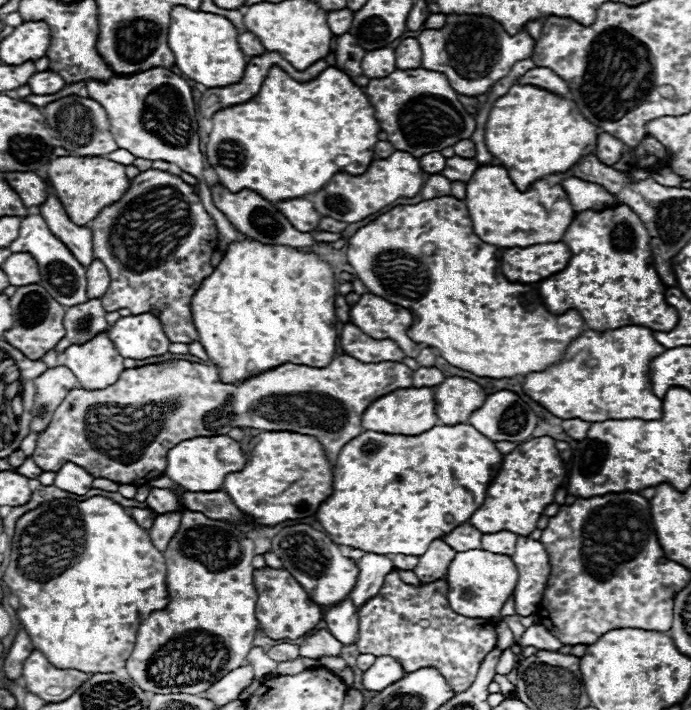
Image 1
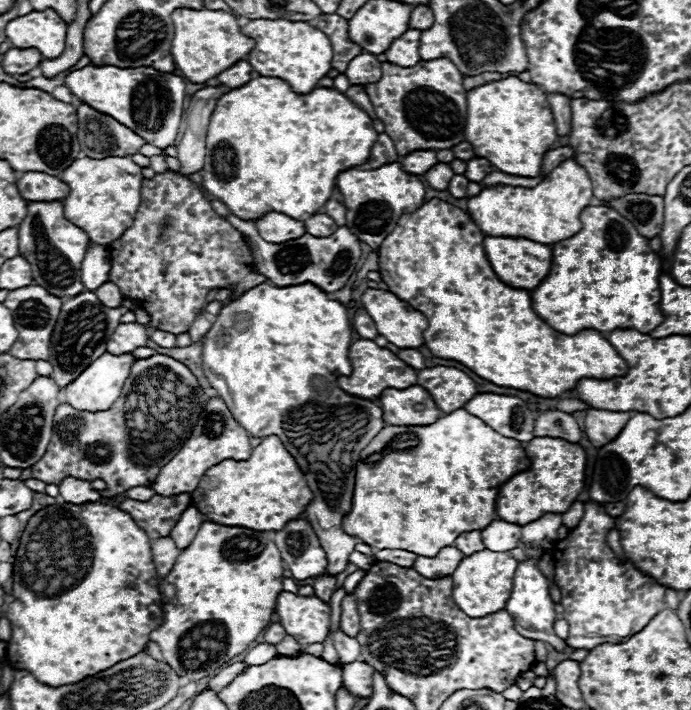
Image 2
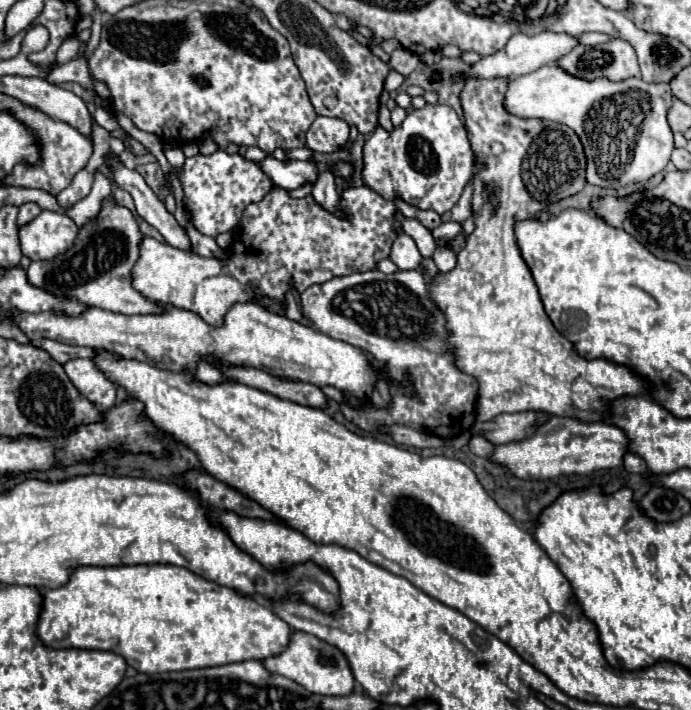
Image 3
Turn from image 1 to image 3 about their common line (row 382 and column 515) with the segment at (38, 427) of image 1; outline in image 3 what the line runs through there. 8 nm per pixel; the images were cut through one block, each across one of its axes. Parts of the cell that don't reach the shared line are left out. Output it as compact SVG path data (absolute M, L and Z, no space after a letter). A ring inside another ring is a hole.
M540 32L534 36L526 36L526 34L514 34L510 38L510 42L496 54L492 56L484 56L480 62L476 62L470 72L466 74L468 78L516 78L528 72L534 72L536 68L544 66L544 64L554 64L556 60L560 60L560 56L566 56L572 48L576 48L580 44L580 40L576 36L570 36L566 32Z

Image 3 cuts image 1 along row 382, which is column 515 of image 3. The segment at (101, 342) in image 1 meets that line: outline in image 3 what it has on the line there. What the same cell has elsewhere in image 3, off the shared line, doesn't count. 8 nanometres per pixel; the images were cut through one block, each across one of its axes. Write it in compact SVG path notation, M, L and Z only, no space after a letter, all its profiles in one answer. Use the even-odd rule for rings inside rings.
M548 64L548 66L538 68L536 72L510 80L508 92L506 92L506 108L512 114L520 118L554 120L554 122L570 126L584 144L584 152L588 158L586 180L602 188L618 188L630 182L642 182L666 168L670 154L674 150L672 130L668 124L668 108L672 106L672 100L674 96L672 96L670 84L644 82L640 76L632 76L620 82L612 82L604 78L580 80L576 76L568 76L568 72L564 72L564 68L560 68L558 64Z

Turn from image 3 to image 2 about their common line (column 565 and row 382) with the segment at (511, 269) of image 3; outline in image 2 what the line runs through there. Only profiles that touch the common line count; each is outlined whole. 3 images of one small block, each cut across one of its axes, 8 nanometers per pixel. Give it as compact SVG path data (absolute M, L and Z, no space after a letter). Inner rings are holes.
M358 340L350 346L350 360L352 360L352 376L338 376L338 386L350 394L370 402L376 402L386 388L408 388L416 384L416 370L404 364L396 354L386 348L376 346L372 340ZM164 354L136 360L116 404L108 412L80 412L70 404L56 408L52 444L32 466L32 478L46 484L60 484L66 476L90 482L104 480L108 484L106 496L136 486L152 486L160 468L192 436L208 400L210 396L204 394L196 376L182 362Z

